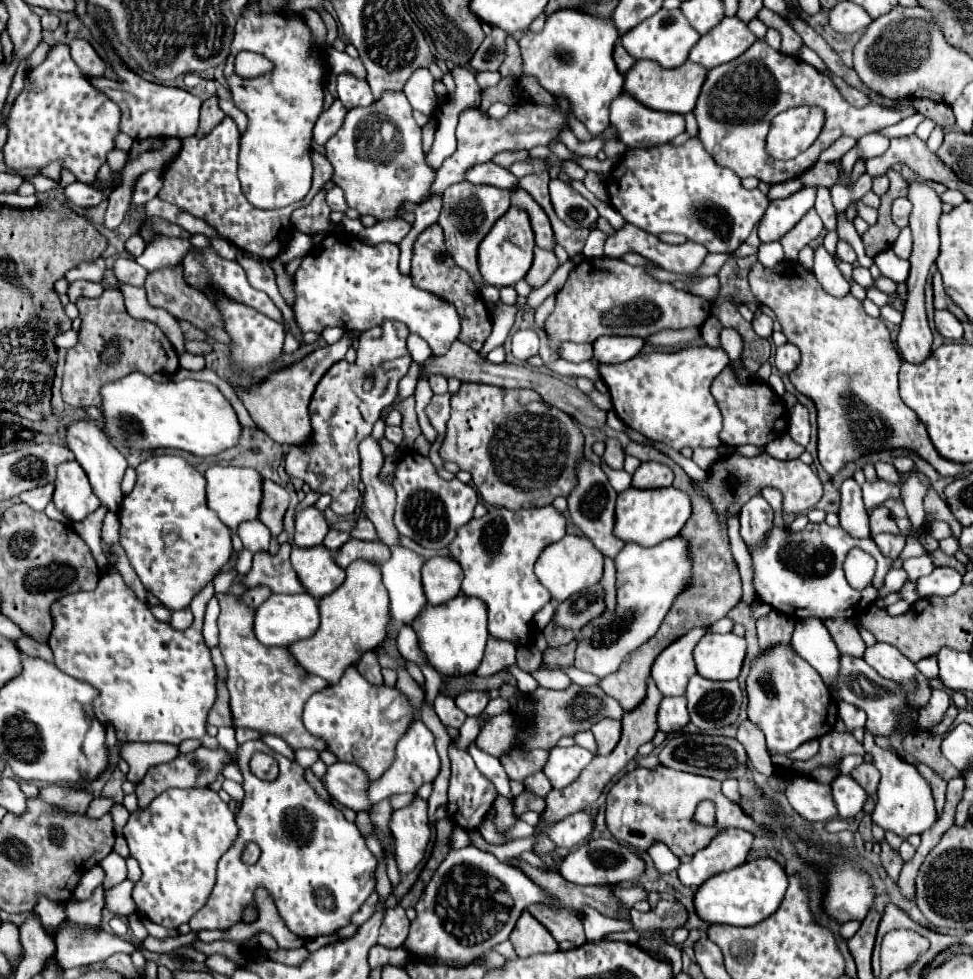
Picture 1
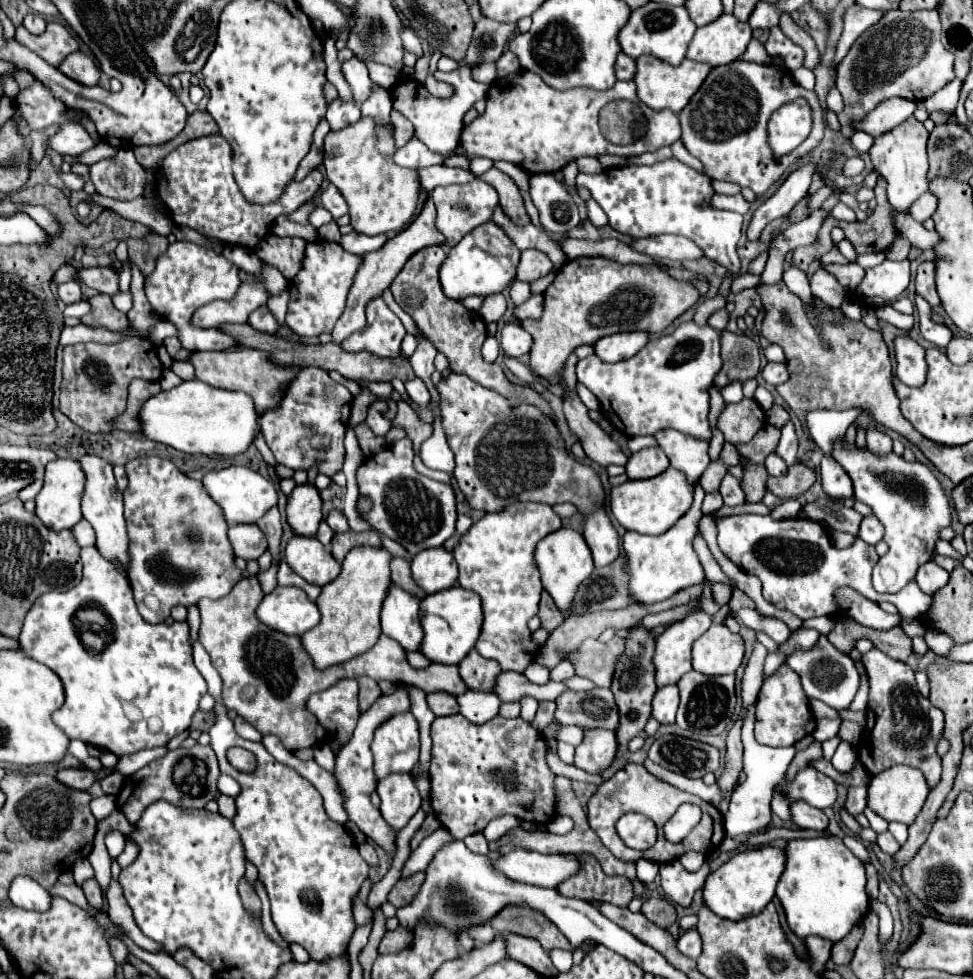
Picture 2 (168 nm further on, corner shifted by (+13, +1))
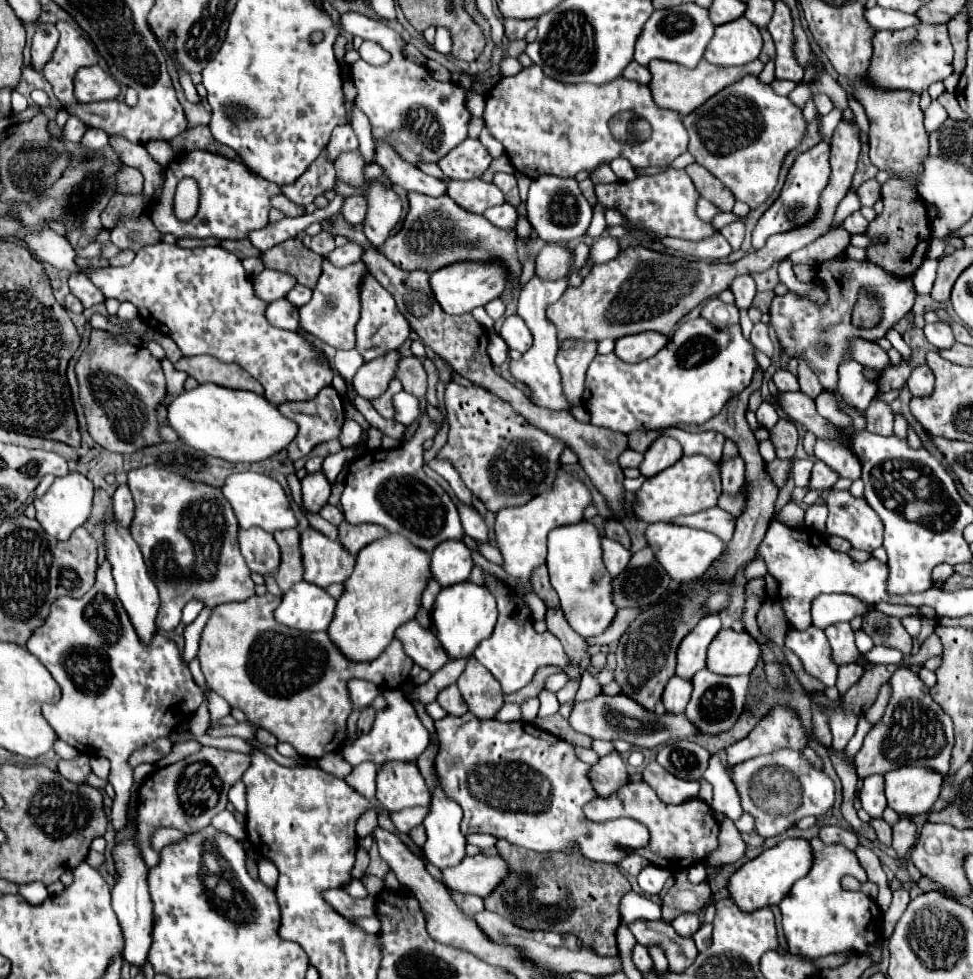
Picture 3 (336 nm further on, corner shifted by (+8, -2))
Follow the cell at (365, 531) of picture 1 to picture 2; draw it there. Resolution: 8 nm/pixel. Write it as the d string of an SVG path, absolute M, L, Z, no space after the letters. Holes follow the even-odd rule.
M330 510L328 516L326 516L326 524L328 524L334 532L346 532L346 530L350 528L346 516L344 516L340 510Z

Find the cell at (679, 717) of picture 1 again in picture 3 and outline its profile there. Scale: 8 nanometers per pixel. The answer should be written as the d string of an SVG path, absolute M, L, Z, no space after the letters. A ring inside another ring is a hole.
M671 677L665 691L663 691L663 705L669 713L683 713L685 705L691 697L691 681L685 681L681 677Z

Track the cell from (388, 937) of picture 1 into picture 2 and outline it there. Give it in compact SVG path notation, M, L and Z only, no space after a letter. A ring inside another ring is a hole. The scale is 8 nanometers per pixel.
M358 896L352 900L352 912L354 912L354 920L356 920L358 926L364 926L370 920L370 916L372 916L368 906Z

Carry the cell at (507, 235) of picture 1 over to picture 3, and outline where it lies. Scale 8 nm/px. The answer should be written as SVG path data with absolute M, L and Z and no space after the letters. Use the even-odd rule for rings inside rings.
M459 261L431 273L431 289L435 299L441 303L443 311L449 315L463 315L473 311L475 307L483 307L489 301L497 299L509 281L509 269L501 265L501 261Z

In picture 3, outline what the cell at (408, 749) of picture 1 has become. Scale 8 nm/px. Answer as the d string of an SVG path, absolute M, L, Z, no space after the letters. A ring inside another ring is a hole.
M385 691L387 707L383 711L377 711L373 729L367 735L361 735L353 745L343 747L343 757L351 765L359 765L364 761L372 761L377 767L381 767L390 760L417 761L417 757L427 749L429 745L429 733L419 721L413 705L405 701L401 691Z

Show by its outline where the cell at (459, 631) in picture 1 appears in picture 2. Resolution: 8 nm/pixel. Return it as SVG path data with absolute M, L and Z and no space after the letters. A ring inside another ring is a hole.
M452 586L436 594L428 594L420 602L422 612L422 628L424 628L424 646L420 652L438 664L458 664L476 644L484 614L482 614L482 600L476 592L464 590L462 586Z

